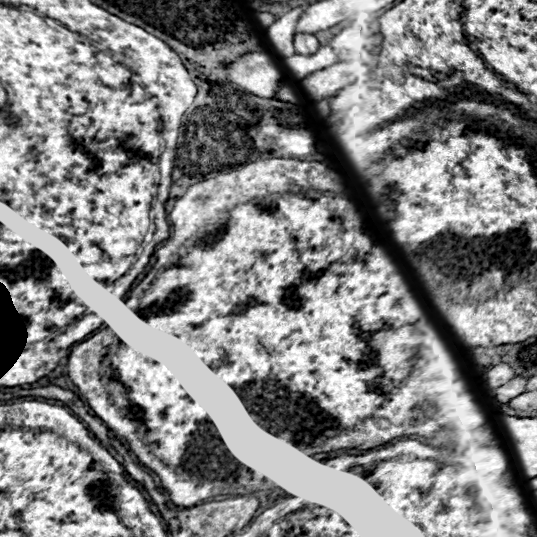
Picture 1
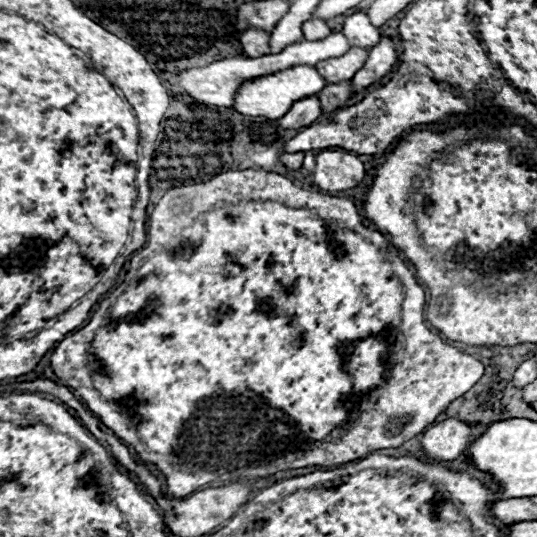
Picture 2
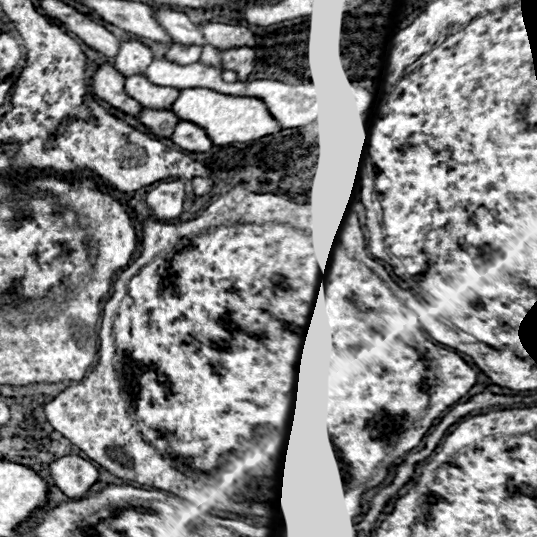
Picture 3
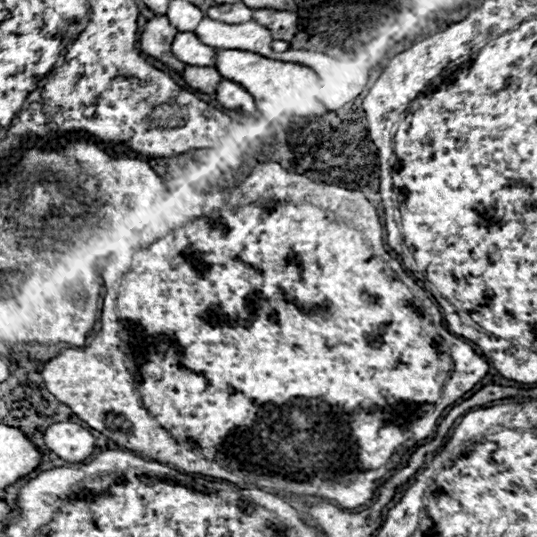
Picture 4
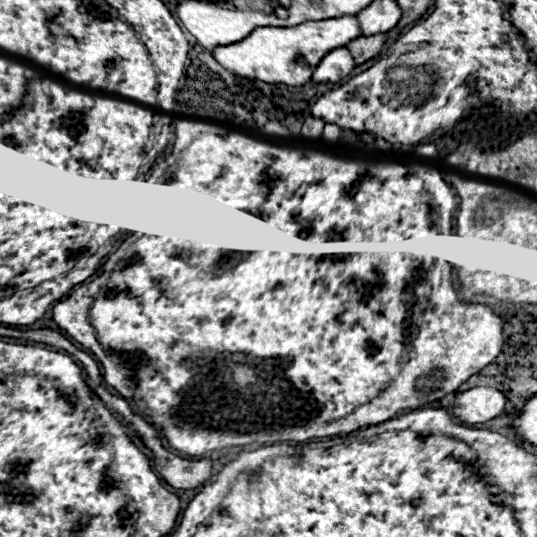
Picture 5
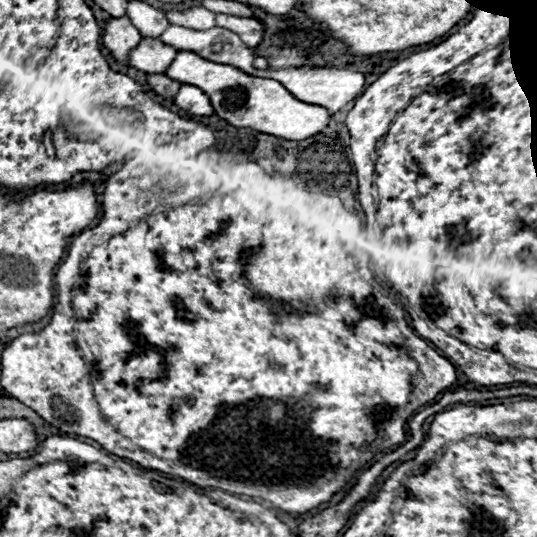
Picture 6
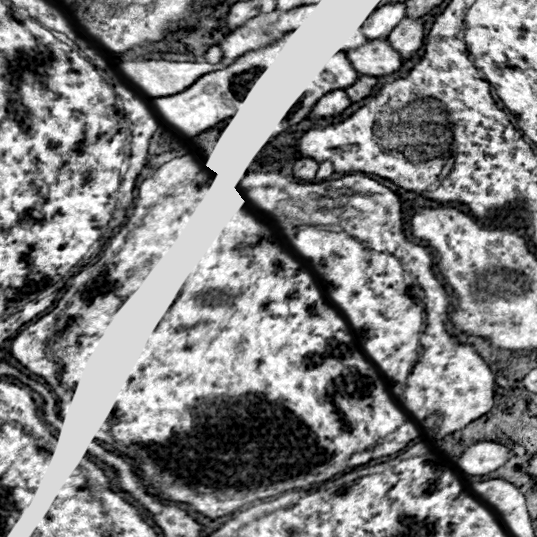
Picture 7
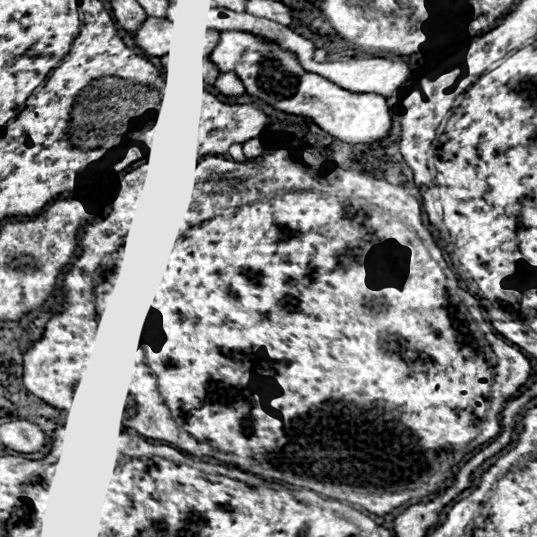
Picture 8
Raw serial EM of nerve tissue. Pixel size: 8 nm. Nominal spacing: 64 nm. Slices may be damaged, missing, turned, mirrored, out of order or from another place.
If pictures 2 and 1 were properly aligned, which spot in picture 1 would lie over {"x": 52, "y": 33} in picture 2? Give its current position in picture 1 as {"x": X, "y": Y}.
{"x": 68, "y": 30}

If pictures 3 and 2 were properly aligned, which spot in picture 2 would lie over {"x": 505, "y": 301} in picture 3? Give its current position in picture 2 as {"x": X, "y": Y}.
{"x": 13, "y": 289}

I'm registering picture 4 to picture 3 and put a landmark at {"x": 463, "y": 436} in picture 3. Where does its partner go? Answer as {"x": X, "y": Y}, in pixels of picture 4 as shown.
{"x": 468, "y": 427}

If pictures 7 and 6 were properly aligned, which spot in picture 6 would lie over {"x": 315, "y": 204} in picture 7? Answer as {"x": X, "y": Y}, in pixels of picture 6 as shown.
{"x": 179, "y": 180}

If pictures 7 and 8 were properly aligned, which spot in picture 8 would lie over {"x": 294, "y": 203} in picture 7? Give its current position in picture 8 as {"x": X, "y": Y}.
{"x": 264, "y": 182}

